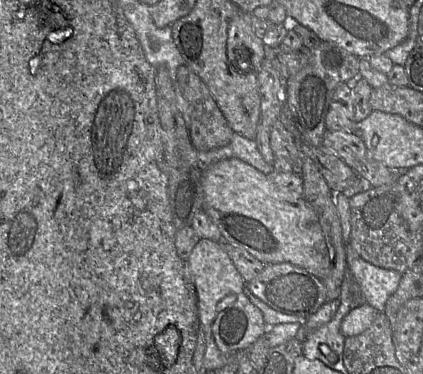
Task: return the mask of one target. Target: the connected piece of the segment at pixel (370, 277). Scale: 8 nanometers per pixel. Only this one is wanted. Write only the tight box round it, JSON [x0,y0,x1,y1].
[346,243,401,313]

